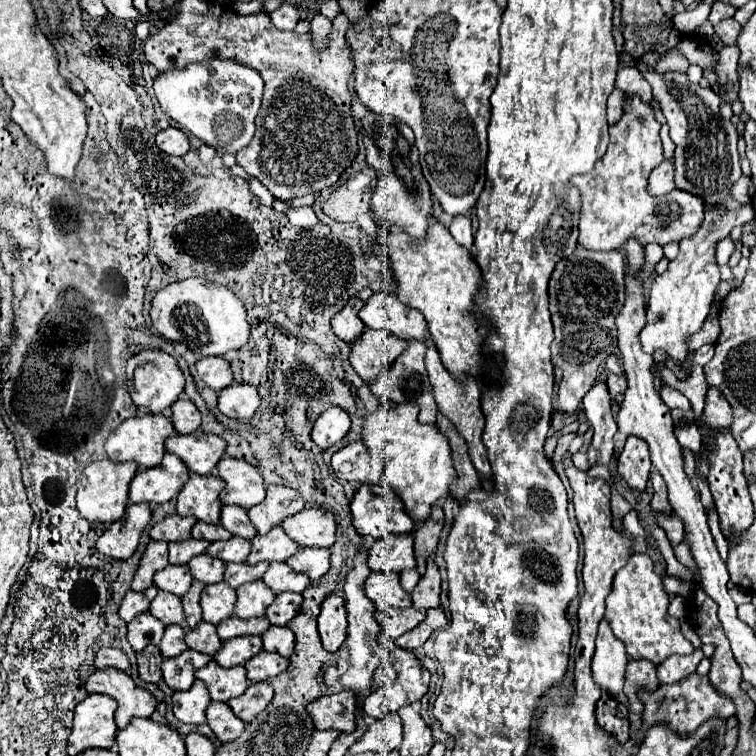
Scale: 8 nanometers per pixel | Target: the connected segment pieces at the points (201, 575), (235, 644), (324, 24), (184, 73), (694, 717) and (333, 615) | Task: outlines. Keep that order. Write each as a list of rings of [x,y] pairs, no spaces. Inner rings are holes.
[[[201,554],[201,556],[189,560],[189,568],[191,568],[191,576],[195,580],[201,580],[203,584],[217,584],[223,580],[225,564],[209,554]]]
[[[261,636],[231,638],[231,640],[223,642],[221,650],[215,654],[215,662],[225,666],[225,668],[239,666],[239,664],[245,664],[249,658],[253,658],[261,650],[263,650]]]
[[[315,14],[315,18],[311,20],[311,36],[313,36],[313,44],[319,48],[319,50],[323,50],[325,46],[327,46],[327,34],[329,34],[329,30],[331,30],[331,20],[329,18],[325,18],[323,14]]]
[[[211,58],[199,64],[193,62],[185,68],[159,72],[153,82],[153,90],[169,118],[205,144],[213,146],[219,154],[237,154],[251,142],[255,132],[255,116],[263,96],[263,78],[257,70],[241,66],[233,60]]]
[[[693,674],[681,682],[675,682],[671,686],[659,686],[655,692],[641,692],[639,694],[643,704],[645,704],[645,714],[643,714],[643,730],[647,732],[649,726],[655,726],[657,722],[667,722],[671,728],[675,728],[681,736],[693,732],[699,728],[707,718],[711,716],[725,716],[731,718],[735,716],[735,706],[731,700],[719,696],[715,688],[709,684],[707,676]]]
[[[337,594],[325,598],[319,614],[319,636],[329,652],[337,652],[347,638],[347,612],[345,600]]]

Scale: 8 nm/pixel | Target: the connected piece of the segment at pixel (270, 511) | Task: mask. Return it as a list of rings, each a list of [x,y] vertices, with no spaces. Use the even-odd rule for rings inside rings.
[[[267,486],[267,496],[261,504],[249,508],[249,518],[259,534],[267,534],[273,526],[281,524],[287,516],[293,516],[305,508],[305,500],[297,490],[289,486]]]

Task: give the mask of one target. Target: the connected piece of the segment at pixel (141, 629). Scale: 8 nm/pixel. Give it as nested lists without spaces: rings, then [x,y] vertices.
[[[143,612],[129,622],[127,640],[135,652],[141,652],[149,644],[157,646],[161,642],[163,630],[165,630],[165,626],[161,620],[153,618],[153,614],[149,614],[149,612]]]

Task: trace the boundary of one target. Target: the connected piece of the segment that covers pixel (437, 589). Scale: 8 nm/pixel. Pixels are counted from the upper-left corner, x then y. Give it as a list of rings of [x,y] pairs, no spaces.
[[[429,558],[427,572],[421,576],[415,590],[411,592],[413,608],[417,608],[417,610],[437,608],[439,606],[439,594],[441,594],[441,576],[437,570],[437,564],[433,562],[433,558]]]

